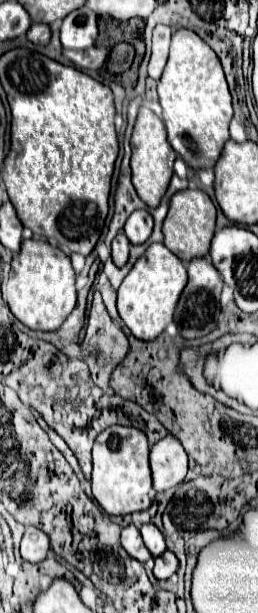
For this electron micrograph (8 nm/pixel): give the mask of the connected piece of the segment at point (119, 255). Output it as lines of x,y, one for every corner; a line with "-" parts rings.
119,234
119,236
115,236
115,240
113,240
113,244
111,244
111,256
113,256
113,262
115,262
115,266
125,266
127,264
127,256
129,256
129,240
127,240
127,236
125,234

